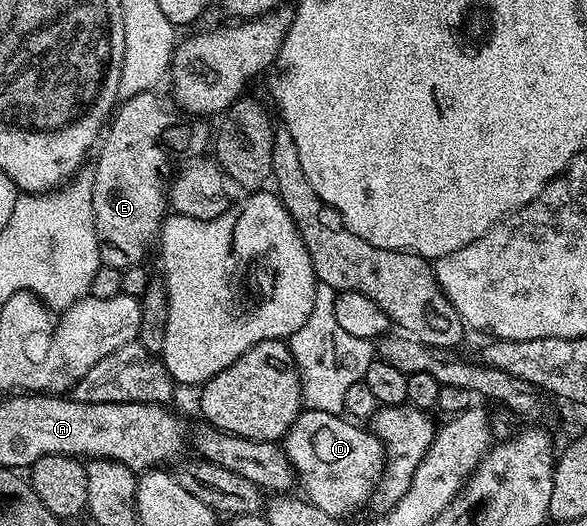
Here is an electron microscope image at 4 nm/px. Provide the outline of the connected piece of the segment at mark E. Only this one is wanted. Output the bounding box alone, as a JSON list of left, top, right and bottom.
[92,90,210,272]

